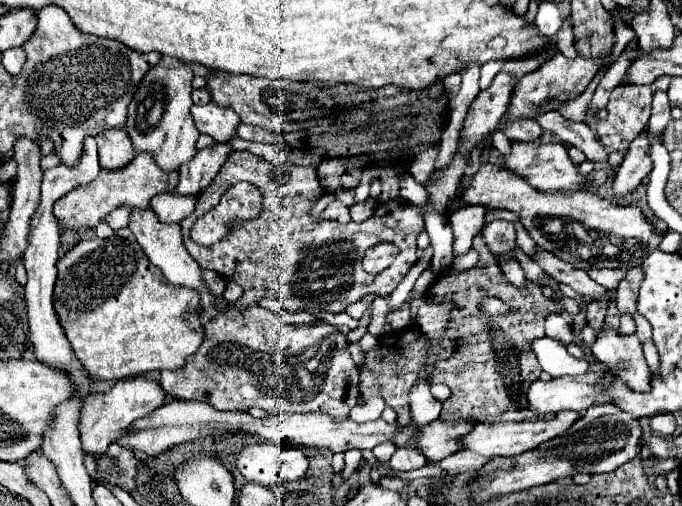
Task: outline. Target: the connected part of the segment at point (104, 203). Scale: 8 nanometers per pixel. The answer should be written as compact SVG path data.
M139 153L131 163L127 163L127 167L121 167L119 171L99 171L97 179L93 179L91 183L83 185L83 187L75 187L73 191L67 193L67 197L61 197L55 203L55 217L61 223L61 229L65 227L73 227L73 229L93 229L101 219L107 217L109 211L113 211L119 205L129 205L129 207L149 207L151 197L159 195L159 193L167 193L173 191L179 183L179 171L167 173L163 171L151 153Z

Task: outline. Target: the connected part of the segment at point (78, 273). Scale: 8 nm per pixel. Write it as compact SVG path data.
M85 237L57 261L57 269L55 311L75 357L83 363L91 379L119 381L149 371L179 369L187 357L199 349L199 343L203 341L203 323L199 319L201 295L195 289L167 283L159 267L149 263L145 251L133 237Z

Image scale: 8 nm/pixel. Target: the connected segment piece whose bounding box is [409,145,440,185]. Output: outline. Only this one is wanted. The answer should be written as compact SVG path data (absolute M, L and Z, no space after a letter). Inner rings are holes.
M431 145L431 147L427 147L427 149L423 149L423 151L419 151L413 159L411 159L411 163L409 163L409 171L411 171L411 175L421 183L421 185L425 185L425 181L427 181L427 177L431 175L431 171L433 171L433 165L435 165L435 159L439 155L440 146Z

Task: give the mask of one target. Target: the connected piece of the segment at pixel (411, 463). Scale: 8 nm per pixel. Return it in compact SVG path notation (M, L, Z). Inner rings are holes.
M413 435L413 441L411 441L411 443L407 443L405 447L399 447L399 449L393 453L393 457L389 459L389 467L391 467L393 471L413 471L425 466L427 457L419 451L419 447L417 447L417 443L415 443L417 437L419 437L419 435Z

